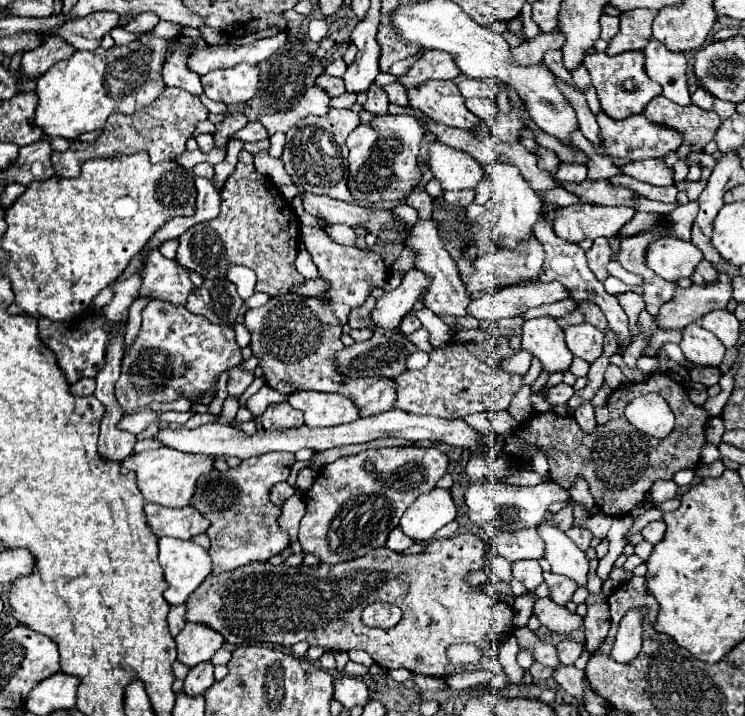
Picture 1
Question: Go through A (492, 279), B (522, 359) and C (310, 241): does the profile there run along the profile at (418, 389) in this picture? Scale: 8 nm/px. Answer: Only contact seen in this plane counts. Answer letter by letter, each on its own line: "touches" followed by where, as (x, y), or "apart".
A: apart
B: touches (508, 369)
C: touches (394, 392)

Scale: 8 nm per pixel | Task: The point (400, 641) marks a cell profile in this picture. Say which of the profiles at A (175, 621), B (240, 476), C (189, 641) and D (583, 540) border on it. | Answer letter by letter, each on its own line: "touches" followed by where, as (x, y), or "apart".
A: touches (185, 612)
B: touches (238, 566)
C: touches (209, 627)
D: apart

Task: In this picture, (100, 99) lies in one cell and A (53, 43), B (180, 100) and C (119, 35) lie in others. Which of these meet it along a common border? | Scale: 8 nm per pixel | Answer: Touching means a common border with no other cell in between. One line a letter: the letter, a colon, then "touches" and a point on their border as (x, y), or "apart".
A: touches (56, 63)
B: touches (133, 112)
C: touches (129, 42)

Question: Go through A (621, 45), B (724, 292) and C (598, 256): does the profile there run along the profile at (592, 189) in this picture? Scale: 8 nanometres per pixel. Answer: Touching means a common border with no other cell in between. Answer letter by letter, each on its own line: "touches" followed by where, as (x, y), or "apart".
A: apart
B: apart
C: apart

